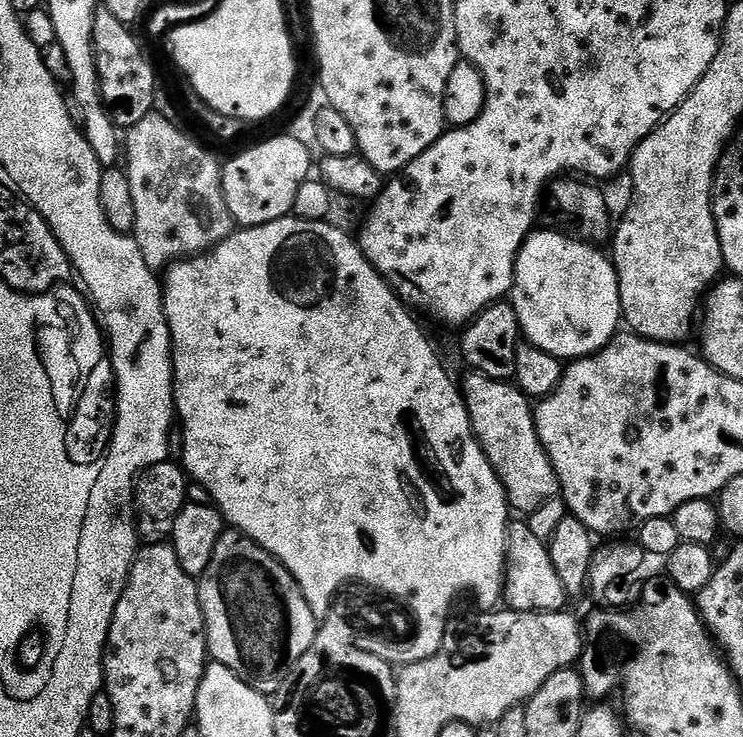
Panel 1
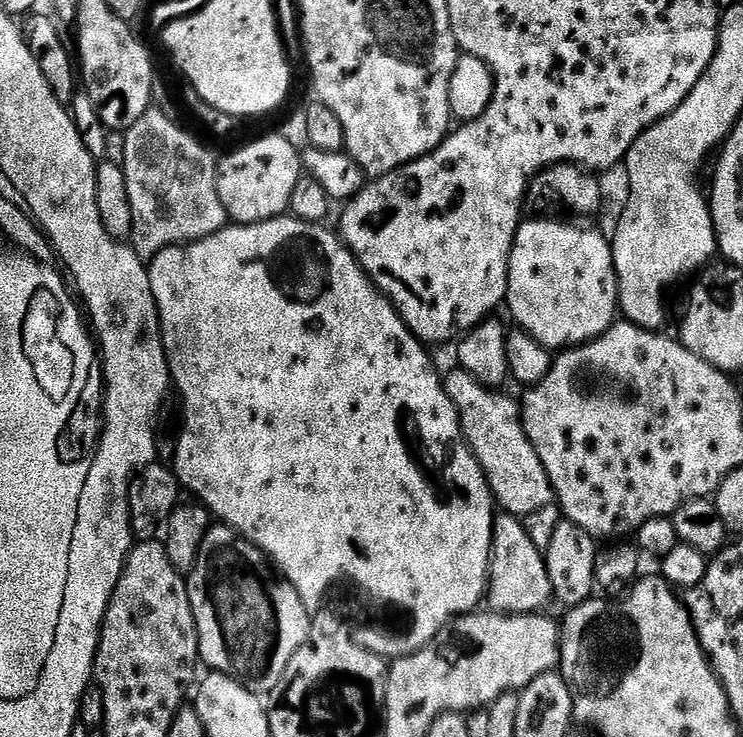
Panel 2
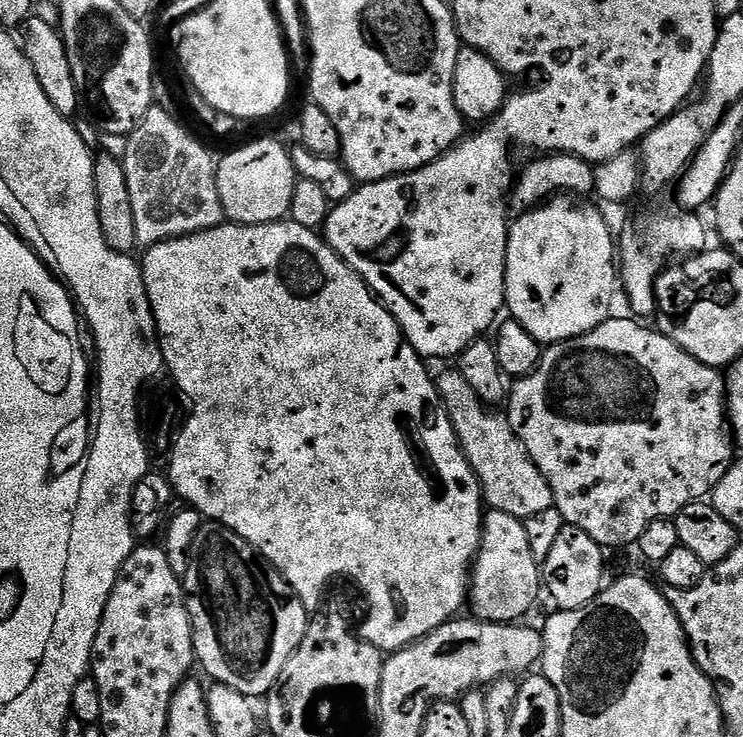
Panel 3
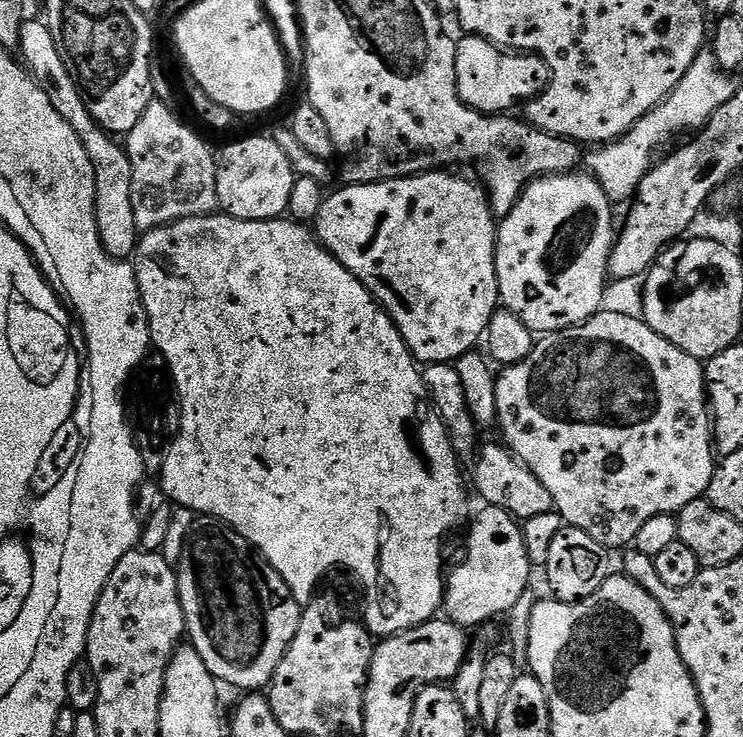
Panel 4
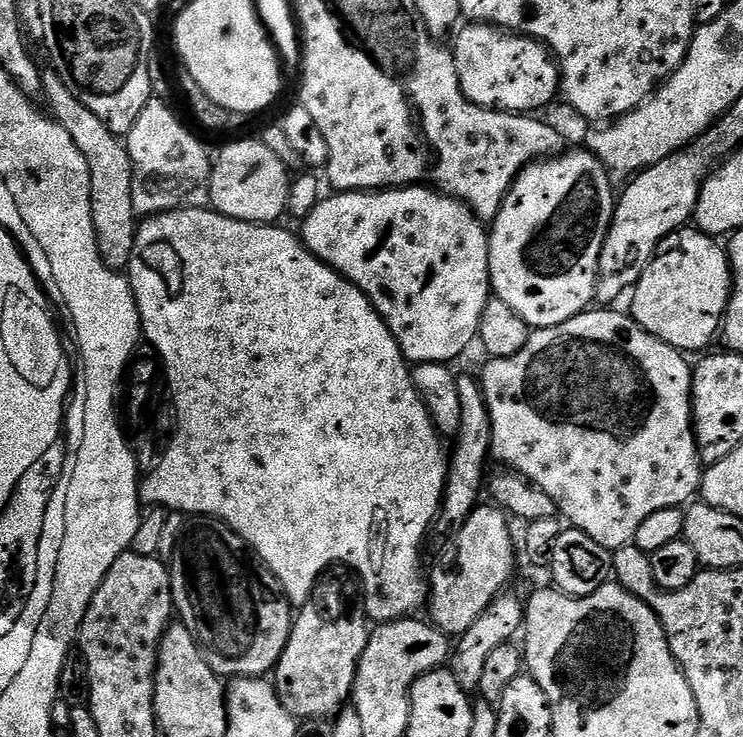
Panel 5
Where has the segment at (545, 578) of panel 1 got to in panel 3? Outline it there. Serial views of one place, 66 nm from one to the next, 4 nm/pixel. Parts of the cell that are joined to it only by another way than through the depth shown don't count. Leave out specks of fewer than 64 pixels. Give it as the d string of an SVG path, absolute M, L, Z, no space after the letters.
M489 511L484 518L484 532L480 535L480 549L470 573L468 600L471 615L490 624L511 624L519 621L542 596L542 568L530 554L524 521L510 514Z

